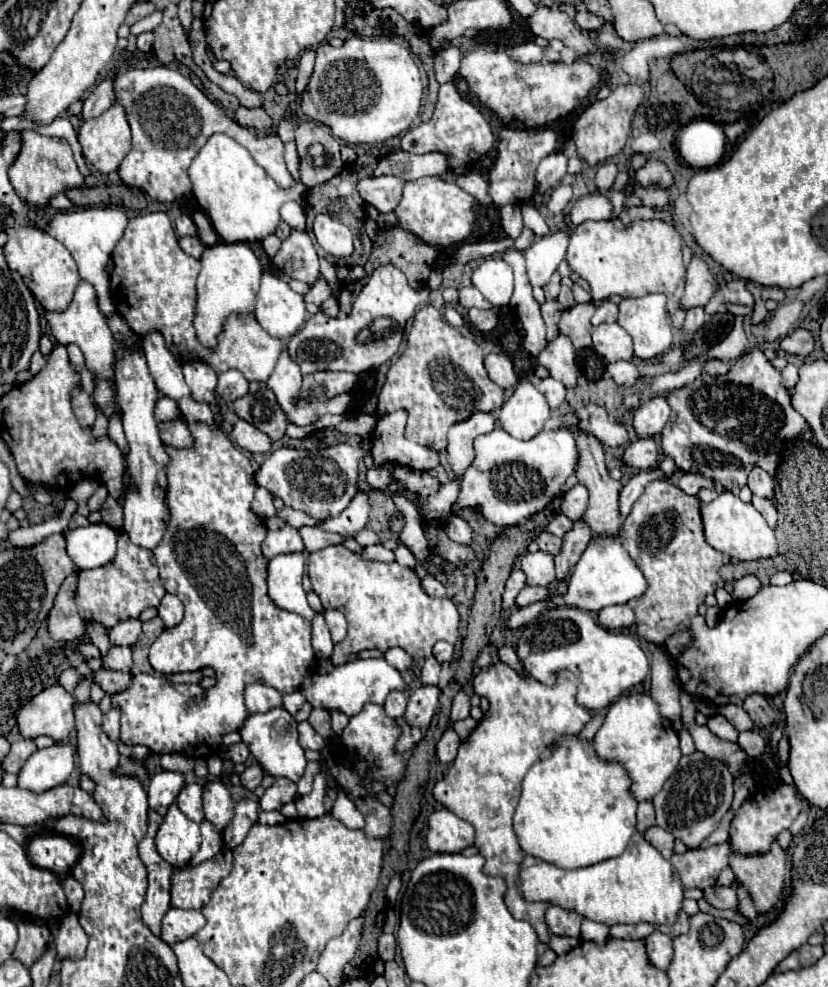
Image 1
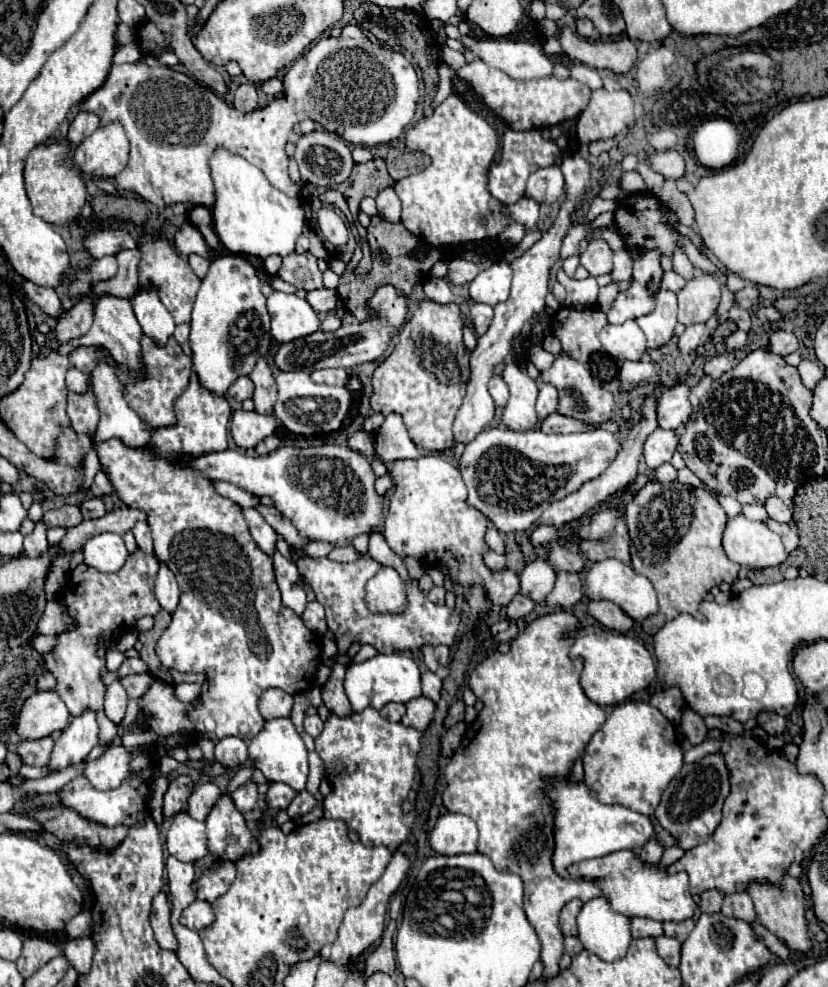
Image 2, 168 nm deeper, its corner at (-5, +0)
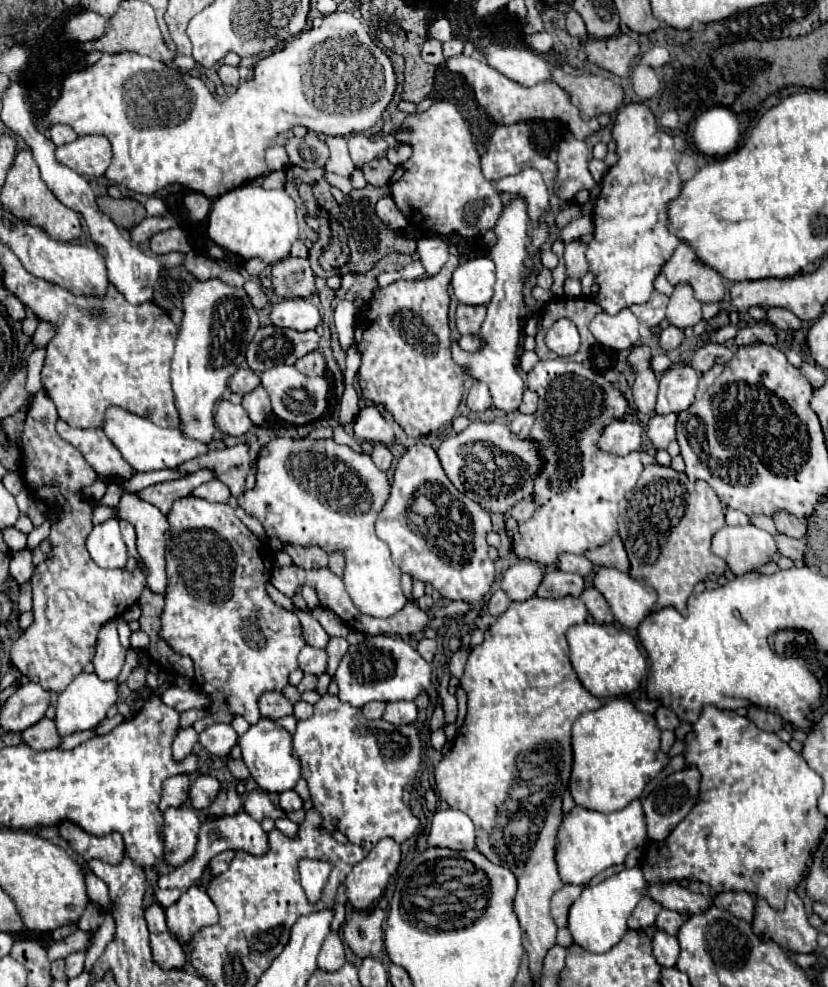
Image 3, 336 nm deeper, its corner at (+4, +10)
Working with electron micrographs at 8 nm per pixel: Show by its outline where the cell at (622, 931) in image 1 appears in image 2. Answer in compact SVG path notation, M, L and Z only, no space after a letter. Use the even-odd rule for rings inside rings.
M631 918L631 936L633 938L645 938L645 936L657 938L661 934L663 934L661 922L655 922L649 918Z

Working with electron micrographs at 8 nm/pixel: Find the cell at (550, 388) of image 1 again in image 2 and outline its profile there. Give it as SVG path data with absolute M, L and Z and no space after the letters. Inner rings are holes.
M543 384L539 390L539 398L537 398L537 414L539 418L547 418L549 414L557 412L557 404L559 404L559 392L555 386L551 384Z

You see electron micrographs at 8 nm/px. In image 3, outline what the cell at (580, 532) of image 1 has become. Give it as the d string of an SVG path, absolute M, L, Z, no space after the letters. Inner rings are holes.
M562 570L546 572L538 588L540 598L564 598L564 596L578 598L582 592L584 592L584 578L580 574L568 574Z

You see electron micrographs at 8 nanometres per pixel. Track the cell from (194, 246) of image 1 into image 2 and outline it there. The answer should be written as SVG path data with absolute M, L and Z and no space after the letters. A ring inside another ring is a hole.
M191 254L191 256L189 256L189 264L191 264L191 268L195 270L195 274L197 274L199 278L203 278L203 274L207 274L207 266L209 266L207 258L203 258L203 256L199 256L199 254Z

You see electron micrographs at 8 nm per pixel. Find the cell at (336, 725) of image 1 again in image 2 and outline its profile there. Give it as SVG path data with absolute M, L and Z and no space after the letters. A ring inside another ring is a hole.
M333 662L331 664L331 676L325 682L325 686L321 688L321 696L323 696L323 704L337 716L351 716L355 714L345 690L343 690L343 678L345 678L345 670L347 666L341 662Z

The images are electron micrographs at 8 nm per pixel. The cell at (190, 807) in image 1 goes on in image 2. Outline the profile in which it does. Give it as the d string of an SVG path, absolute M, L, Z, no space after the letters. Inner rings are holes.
M205 782L197 786L189 796L189 808L187 808L189 816L195 820L205 820L219 796L221 796L221 790L213 782Z

